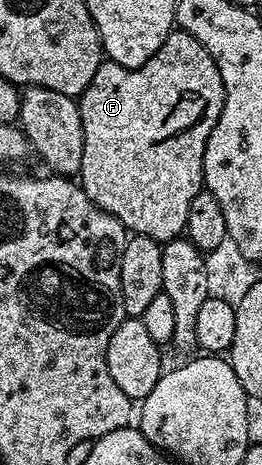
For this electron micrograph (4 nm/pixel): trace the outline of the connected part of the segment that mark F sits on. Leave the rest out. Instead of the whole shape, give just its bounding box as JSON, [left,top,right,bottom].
[77,29,225,245]

